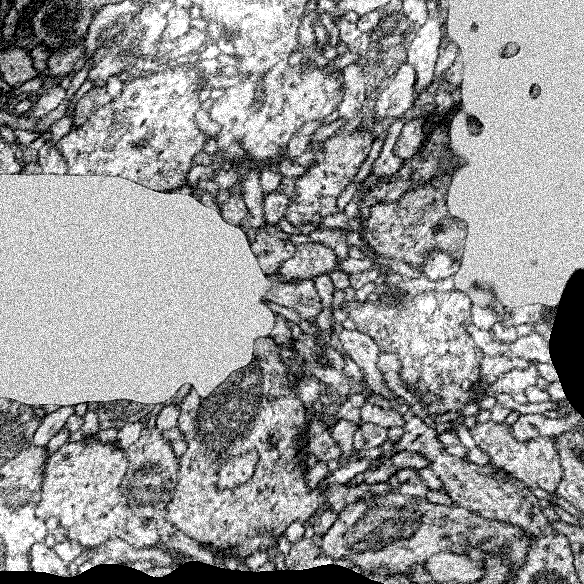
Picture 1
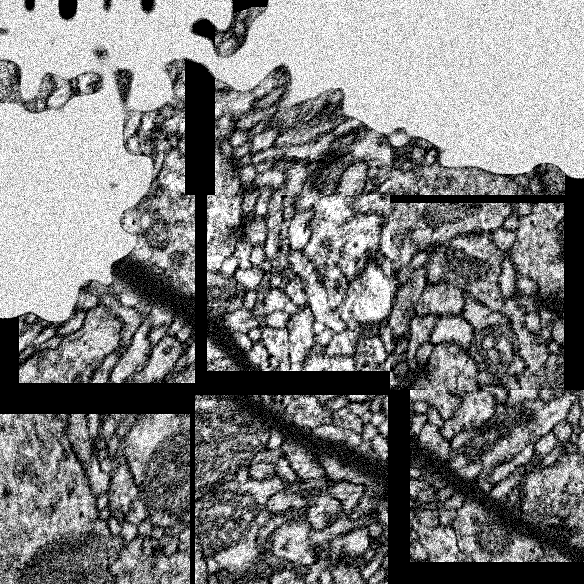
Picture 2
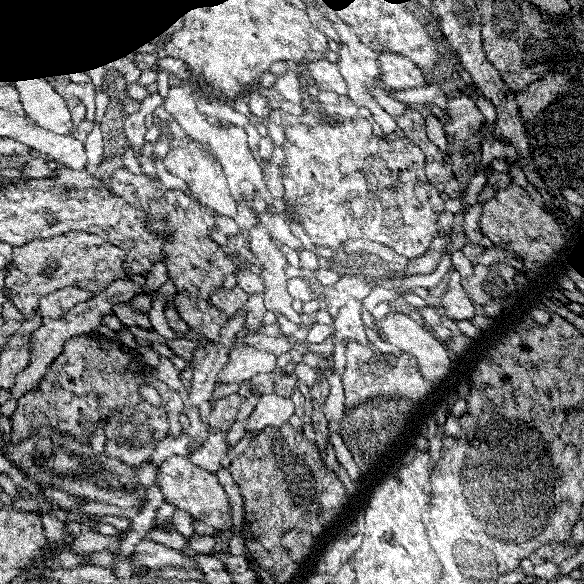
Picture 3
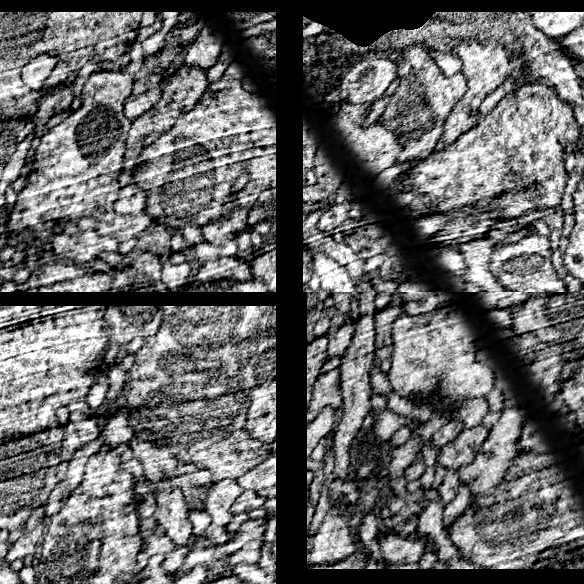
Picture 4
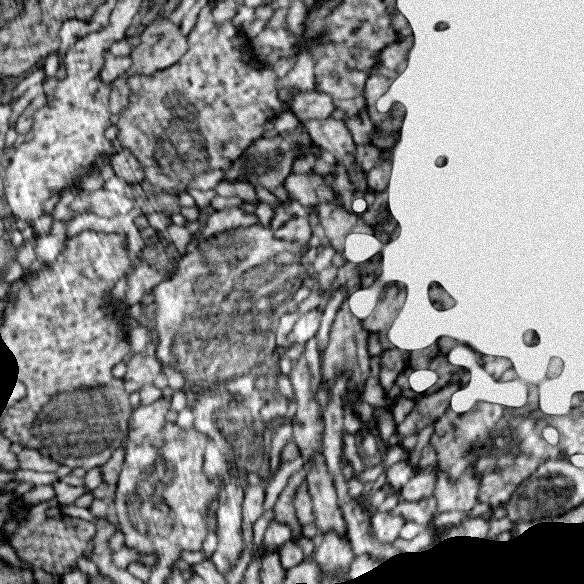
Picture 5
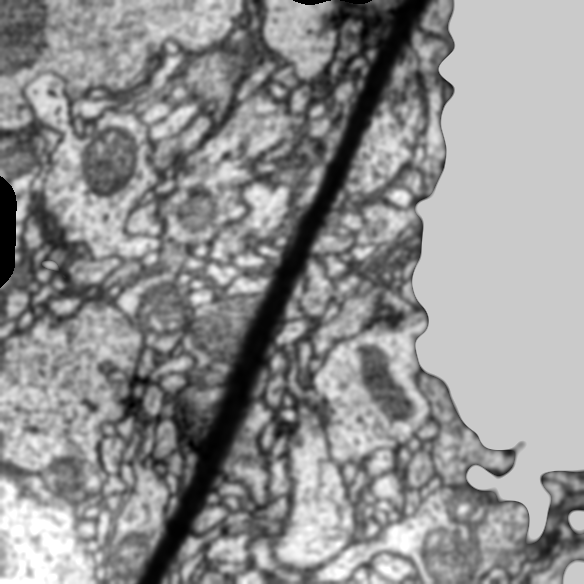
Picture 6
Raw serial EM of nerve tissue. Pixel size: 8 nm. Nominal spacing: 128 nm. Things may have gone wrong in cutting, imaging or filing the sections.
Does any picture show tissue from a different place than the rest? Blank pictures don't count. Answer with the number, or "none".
none

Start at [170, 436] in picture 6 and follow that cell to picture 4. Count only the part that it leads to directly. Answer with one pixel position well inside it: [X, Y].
[117, 432]

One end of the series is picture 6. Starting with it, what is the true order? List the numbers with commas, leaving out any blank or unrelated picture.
6, 4, 5, 2, 3, 1

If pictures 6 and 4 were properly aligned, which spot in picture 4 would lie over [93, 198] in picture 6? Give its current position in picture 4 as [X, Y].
[81, 174]

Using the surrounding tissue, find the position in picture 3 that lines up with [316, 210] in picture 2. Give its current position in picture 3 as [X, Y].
[217, 224]

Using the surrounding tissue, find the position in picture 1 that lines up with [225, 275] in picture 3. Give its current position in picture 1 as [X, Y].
[282, 208]

